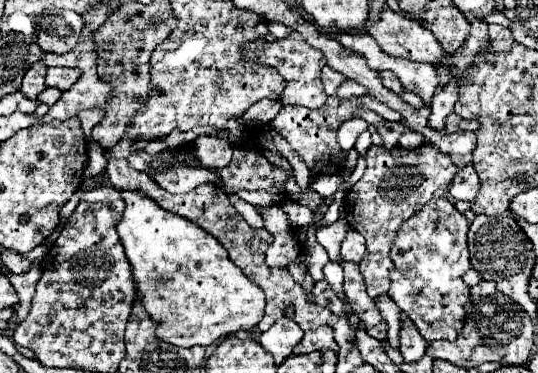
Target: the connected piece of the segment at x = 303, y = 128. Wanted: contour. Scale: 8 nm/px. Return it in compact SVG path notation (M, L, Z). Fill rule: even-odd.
M329 97L327 103L319 109L307 109L307 107L299 107L299 105L287 105L279 111L279 115L267 123L267 125L261 125L261 127L255 127L255 129L249 129L247 135L243 137L241 145L245 147L251 147L255 151L271 151L271 153L277 153L277 147L275 147L275 137L279 135L281 139L285 139L295 151L297 155L305 161L305 165L309 167L311 171L311 183L317 175L333 175L333 173L349 173L349 167L347 167L347 153L339 147L337 143L337 131L339 127L345 123L345 119L355 119L355 117L363 117L367 119L369 123L377 125L379 129L379 135L383 137L383 145L387 149L391 147L397 147L397 141L401 137L401 133L405 131L405 125L401 121L387 121L371 111L367 111L365 107L361 107L357 103L357 97L351 97L351 99L337 99L337 97Z

